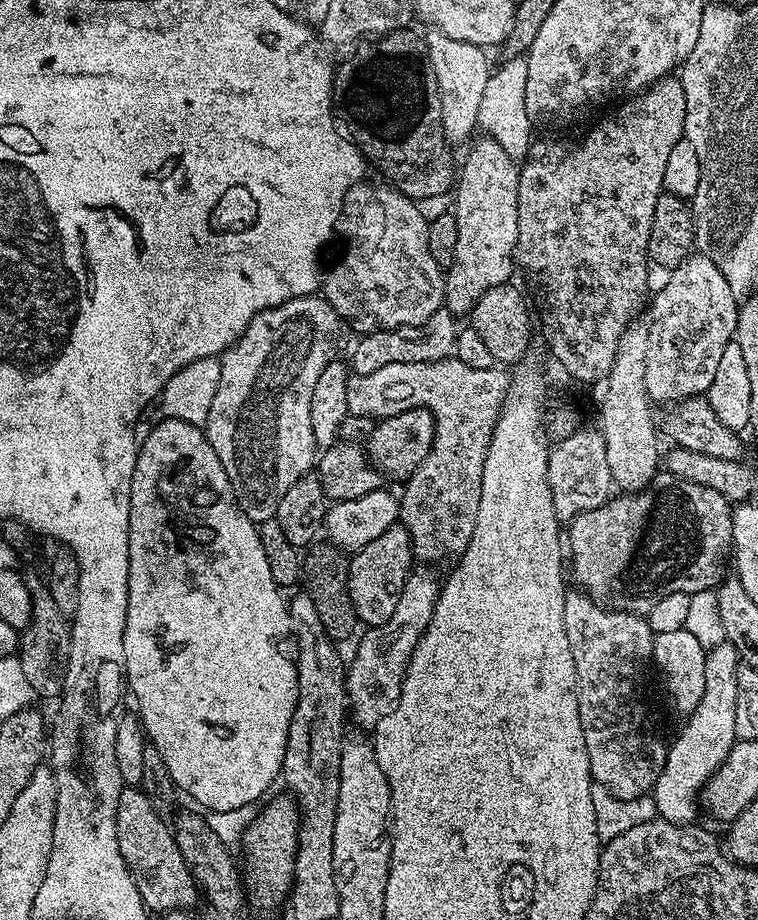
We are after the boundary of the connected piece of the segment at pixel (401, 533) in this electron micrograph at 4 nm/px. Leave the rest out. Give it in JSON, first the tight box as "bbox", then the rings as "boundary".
{"bbox":[348,522,413,628],"boundary":[[[399,522],[374,538],[374,542],[366,542],[366,546],[351,553],[348,562],[348,593],[356,611],[356,619],[361,625],[373,628],[382,626],[382,622],[390,619],[390,614],[394,614],[398,607],[398,598],[402,598],[402,586],[406,586],[406,578],[413,567],[410,534]]]}

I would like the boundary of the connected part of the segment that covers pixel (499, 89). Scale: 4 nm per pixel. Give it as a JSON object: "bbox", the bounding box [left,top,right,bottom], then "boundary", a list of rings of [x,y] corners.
{"bbox":[478,56,534,162],"boundary":[[[516,56],[512,60],[504,60],[501,68],[489,75],[486,90],[482,93],[482,102],[478,106],[478,128],[487,139],[498,142],[506,154],[517,162],[523,161],[529,148],[534,143],[532,136],[533,117],[526,110],[526,66],[524,56]]]}

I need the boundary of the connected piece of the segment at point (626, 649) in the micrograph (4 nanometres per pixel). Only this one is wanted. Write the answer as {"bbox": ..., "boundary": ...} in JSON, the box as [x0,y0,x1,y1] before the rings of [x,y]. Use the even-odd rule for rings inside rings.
{"bbox":[564,590,668,800],"boundary":[[[579,590],[569,591],[565,595],[564,621],[566,638],[570,638],[570,654],[574,654],[578,714],[582,722],[582,738],[586,738],[592,779],[618,799],[634,800],[639,796],[647,796],[655,789],[668,757],[668,744],[648,725],[648,712],[640,697],[640,675],[644,672],[644,663],[652,660],[654,633],[643,615],[609,610]]]}

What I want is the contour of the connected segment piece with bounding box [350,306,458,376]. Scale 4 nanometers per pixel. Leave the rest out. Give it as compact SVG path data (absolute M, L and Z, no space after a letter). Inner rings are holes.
M441 306L426 322L406 326L405 328L385 328L382 332L369 332L361 335L352 352L350 368L357 376L374 374L374 370L382 370L382 366L390 366L390 362L434 362L447 360L455 353L457 317Z

